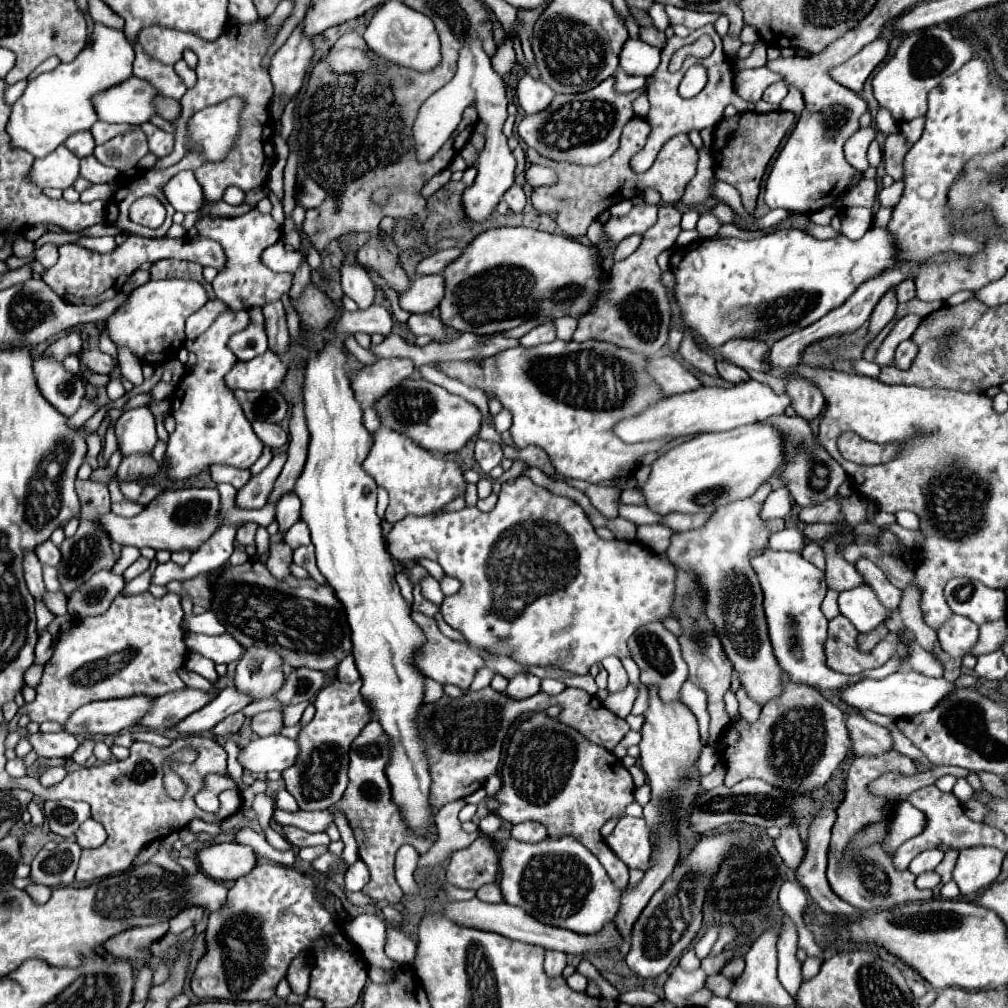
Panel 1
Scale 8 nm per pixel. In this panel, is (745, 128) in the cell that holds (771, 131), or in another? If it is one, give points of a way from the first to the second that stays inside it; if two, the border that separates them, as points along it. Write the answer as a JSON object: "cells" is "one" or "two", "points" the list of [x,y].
{"cells":"one","points":[[757,132]]}

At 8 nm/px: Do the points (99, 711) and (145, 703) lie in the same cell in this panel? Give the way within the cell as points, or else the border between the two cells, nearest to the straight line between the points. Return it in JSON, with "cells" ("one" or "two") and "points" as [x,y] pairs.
{"cells":"one","points":[[122,709]]}

